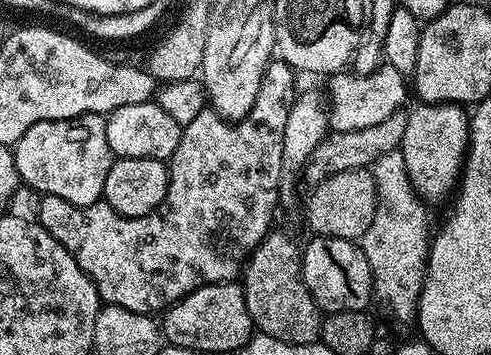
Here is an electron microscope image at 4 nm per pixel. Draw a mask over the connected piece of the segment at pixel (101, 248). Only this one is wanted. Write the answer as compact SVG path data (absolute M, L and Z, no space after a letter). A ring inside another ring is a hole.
M280 59L270 60L269 66L265 68L263 79L259 83L259 95L255 99L255 107L251 107L249 114L242 121L226 121L220 117L212 107L206 107L191 119L181 130L179 147L175 147L173 156L169 158L167 164L169 167L169 186L167 195L163 203L155 210L142 217L124 217L119 215L111 208L104 199L95 202L93 205L72 205L67 203L67 199L58 197L42 196L40 198L41 206L35 214L36 220L41 224L56 241L63 243L66 251L79 263L79 267L89 276L91 283L95 283L95 291L100 295L102 302L115 307L123 307L127 311L136 313L148 313L150 315L160 314L169 308L179 299L183 299L191 291L195 291L204 285L217 285L221 281L233 281L244 270L245 262L259 247L259 243L274 228L273 212L277 209L279 202L279 190L281 188L281 164L283 163L283 127L287 127L287 115L291 111L295 100L293 93L293 77L295 70Z

